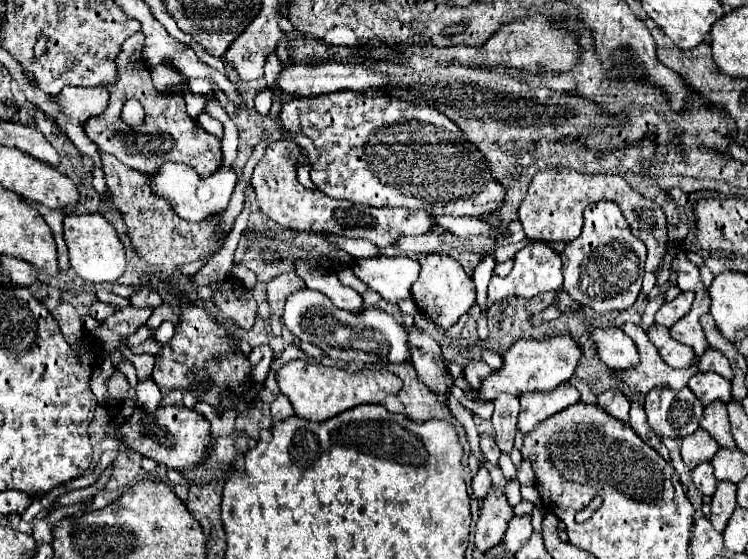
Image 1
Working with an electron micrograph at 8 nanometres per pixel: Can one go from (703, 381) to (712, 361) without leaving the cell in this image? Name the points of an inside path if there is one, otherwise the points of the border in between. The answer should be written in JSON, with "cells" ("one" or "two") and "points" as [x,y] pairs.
{"cells":"two","points":[[699,371],[715,372],[717,375],[722,376],[722,378],[725,378],[726,380],[730,381]]}

